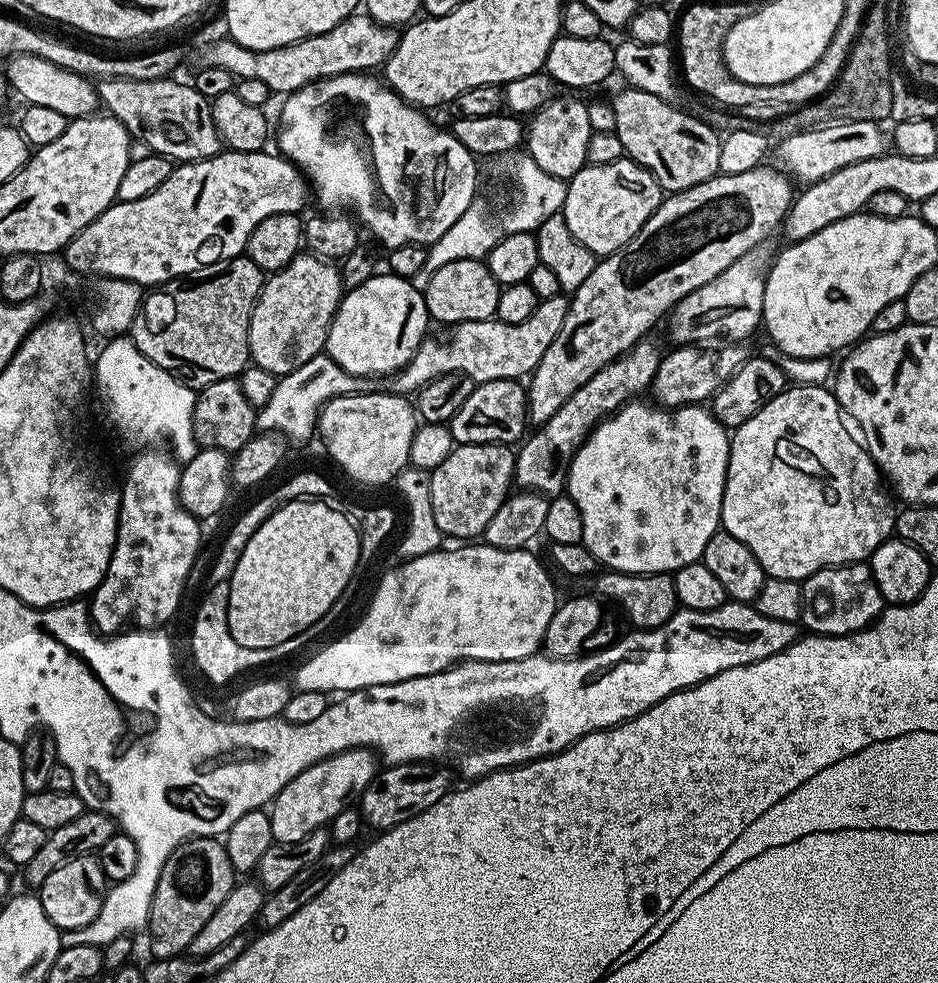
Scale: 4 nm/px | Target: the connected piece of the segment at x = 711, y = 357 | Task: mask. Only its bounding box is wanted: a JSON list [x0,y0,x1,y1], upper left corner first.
[651,342,750,410]

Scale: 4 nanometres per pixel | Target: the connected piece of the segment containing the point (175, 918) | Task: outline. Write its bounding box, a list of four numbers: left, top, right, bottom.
[146,836,238,960]

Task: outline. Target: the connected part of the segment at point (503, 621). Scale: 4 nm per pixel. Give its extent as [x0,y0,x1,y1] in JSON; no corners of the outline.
[295,542,558,694]

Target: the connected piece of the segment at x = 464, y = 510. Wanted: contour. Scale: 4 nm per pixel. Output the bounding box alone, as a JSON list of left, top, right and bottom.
[431,444,516,542]

